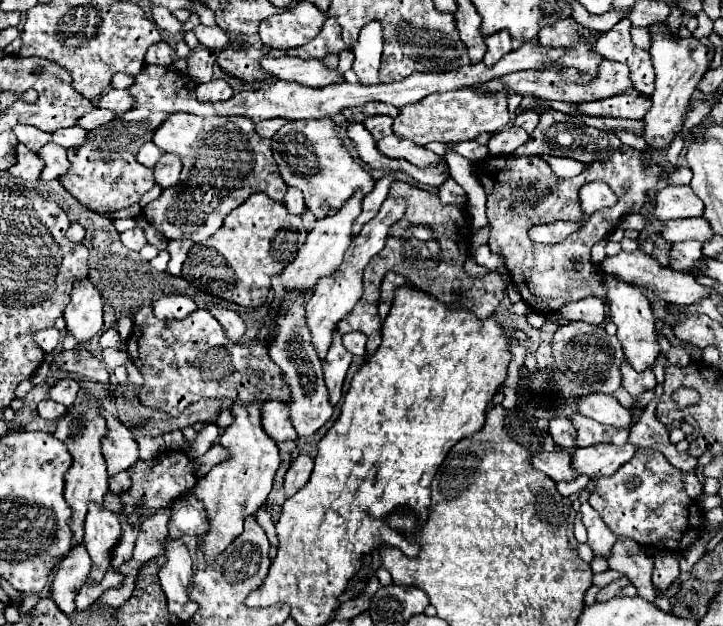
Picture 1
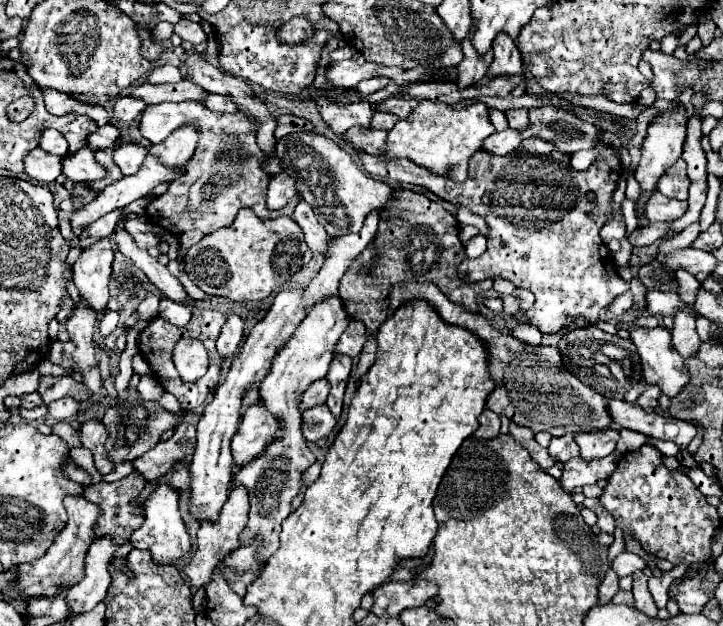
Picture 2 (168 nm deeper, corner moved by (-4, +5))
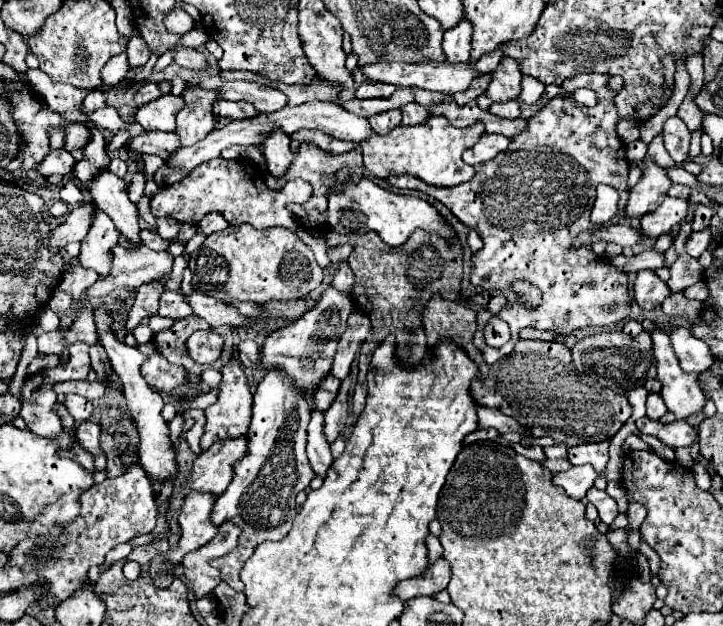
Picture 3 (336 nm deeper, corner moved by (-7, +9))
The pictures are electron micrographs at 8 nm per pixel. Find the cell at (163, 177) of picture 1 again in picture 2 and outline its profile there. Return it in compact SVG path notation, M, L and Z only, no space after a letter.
M185 126L185 128L179 128L177 132L173 132L161 144L153 144L149 148L149 154L155 156L163 166L183 168L191 160L193 152L197 148L197 140L199 140L197 128Z

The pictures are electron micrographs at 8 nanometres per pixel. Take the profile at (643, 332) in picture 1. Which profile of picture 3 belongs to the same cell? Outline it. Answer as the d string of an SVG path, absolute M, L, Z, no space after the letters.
M654 330L650 336L654 340L654 354L658 360L656 378L662 382L660 394L668 410L676 416L676 420L686 420L688 416L698 414L706 404L706 396L698 384L698 376L686 374L680 368L668 334Z

